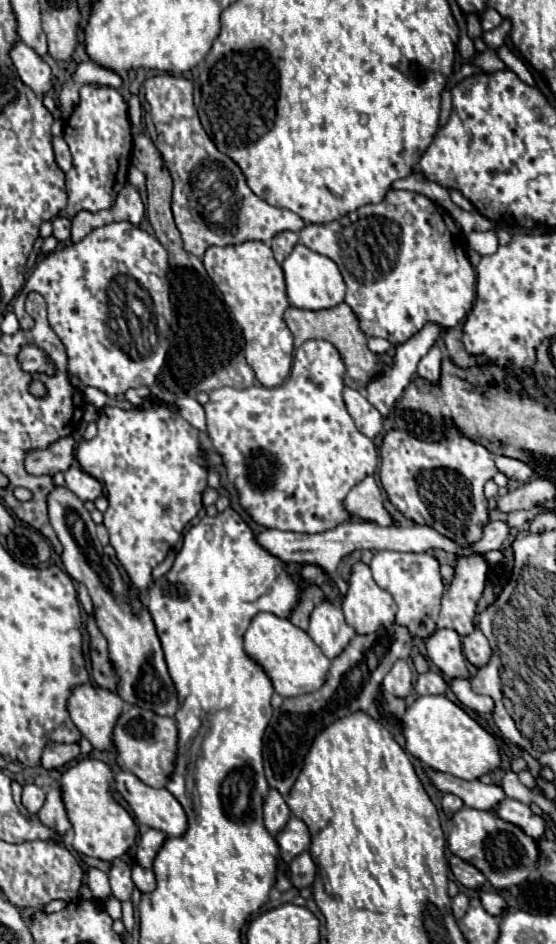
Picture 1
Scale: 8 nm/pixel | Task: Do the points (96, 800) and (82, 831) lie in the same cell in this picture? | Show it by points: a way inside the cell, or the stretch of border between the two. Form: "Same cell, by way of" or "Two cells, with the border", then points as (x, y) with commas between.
Same cell, by way of (92, 820)

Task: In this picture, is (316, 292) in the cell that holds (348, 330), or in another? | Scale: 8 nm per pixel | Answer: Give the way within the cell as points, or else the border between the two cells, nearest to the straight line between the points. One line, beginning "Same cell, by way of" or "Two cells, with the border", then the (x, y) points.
Two cells, with the border (290, 307), (302, 308), (303, 310), (317, 311), (326, 310), (327, 308), (334, 308), (335, 306), (342, 304), (344, 301)

